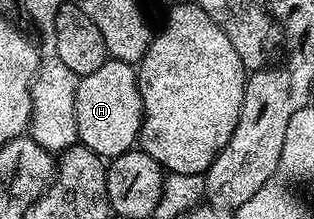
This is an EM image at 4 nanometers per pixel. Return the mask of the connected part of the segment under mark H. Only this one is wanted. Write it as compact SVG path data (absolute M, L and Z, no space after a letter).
M108 60L96 68L96 72L88 72L78 79L75 96L76 128L78 142L96 152L104 160L120 156L124 152L135 149L138 133L142 127L142 97L138 87L138 71L131 63Z

